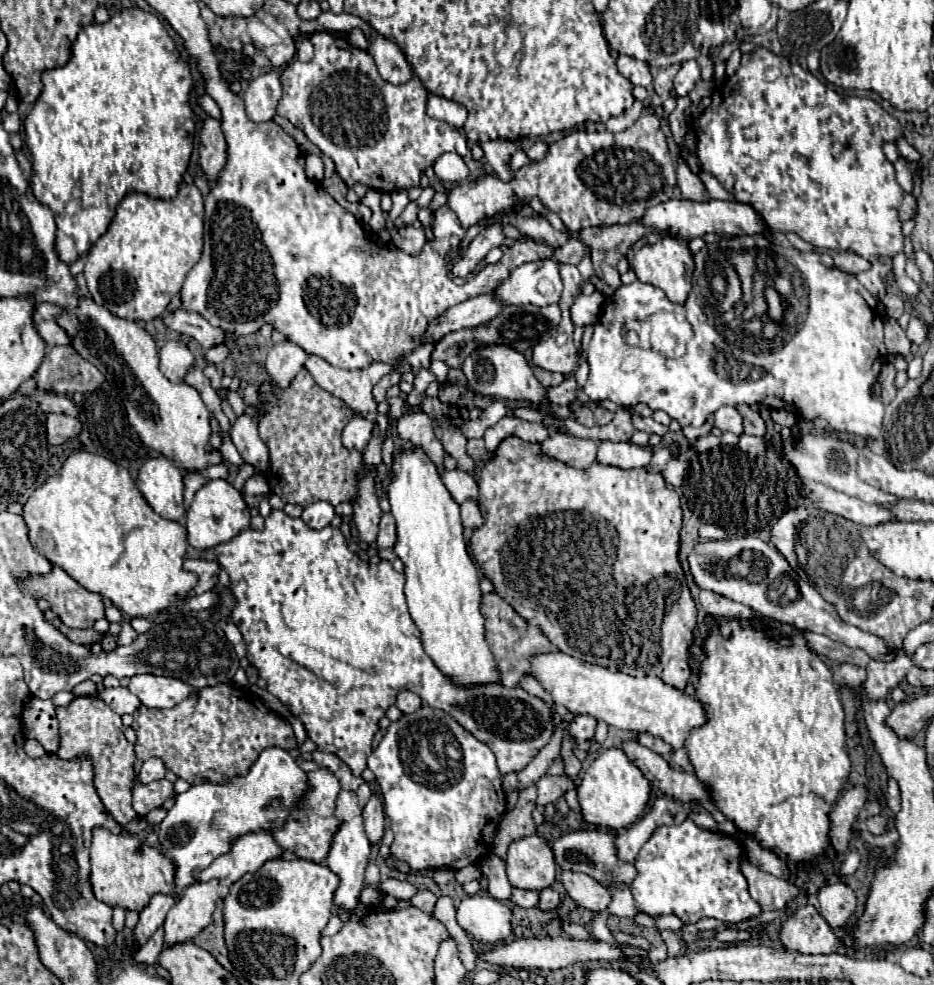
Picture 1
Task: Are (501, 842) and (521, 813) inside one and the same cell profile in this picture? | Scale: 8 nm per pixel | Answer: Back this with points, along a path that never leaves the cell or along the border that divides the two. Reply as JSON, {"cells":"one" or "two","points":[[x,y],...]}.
{"cells":"one","points":[[509,825]]}

